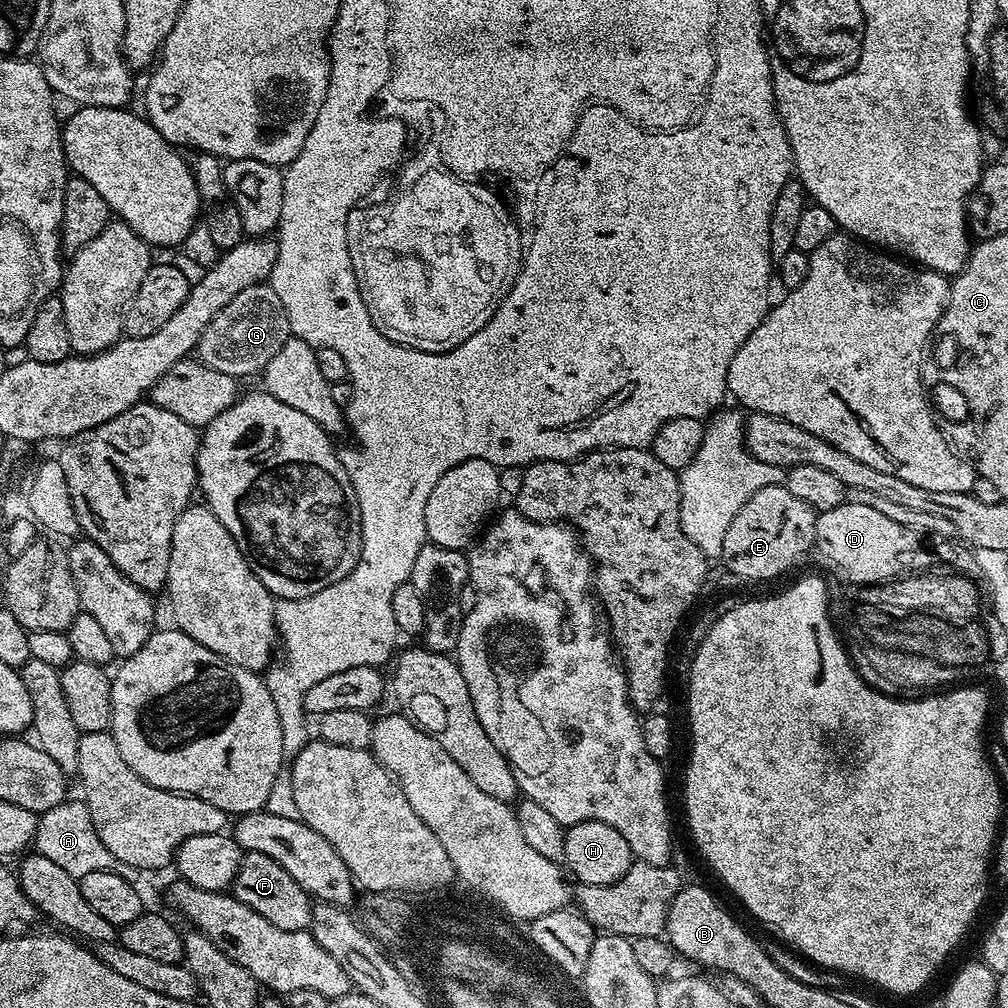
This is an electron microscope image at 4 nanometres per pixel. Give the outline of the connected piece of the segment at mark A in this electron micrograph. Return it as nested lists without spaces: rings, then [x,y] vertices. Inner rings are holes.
[[[65,799],[64,803],[54,806],[54,810],[46,810],[39,817],[39,824],[34,841],[34,848],[39,855],[50,858],[66,874],[77,878],[95,872],[118,874],[118,878],[132,880],[134,870],[126,862],[114,858],[106,846],[102,846],[102,838],[98,838],[98,830],[94,830],[94,822],[90,818],[90,810],[83,799]]]

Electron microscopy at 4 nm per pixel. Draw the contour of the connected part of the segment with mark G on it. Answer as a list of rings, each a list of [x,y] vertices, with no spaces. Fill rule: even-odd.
[[[271,283],[255,284],[246,286],[242,294],[230,298],[230,302],[226,302],[226,306],[218,310],[218,314],[202,334],[198,345],[198,358],[206,366],[214,370],[222,370],[222,374],[243,378],[243,376],[252,376],[255,372],[256,375],[263,373],[270,358],[274,358],[274,354],[278,354],[278,350],[282,350],[282,346],[286,346],[286,342],[291,339],[293,335],[290,330],[290,318],[286,318],[286,306],[282,306],[282,298],[274,294]]]

